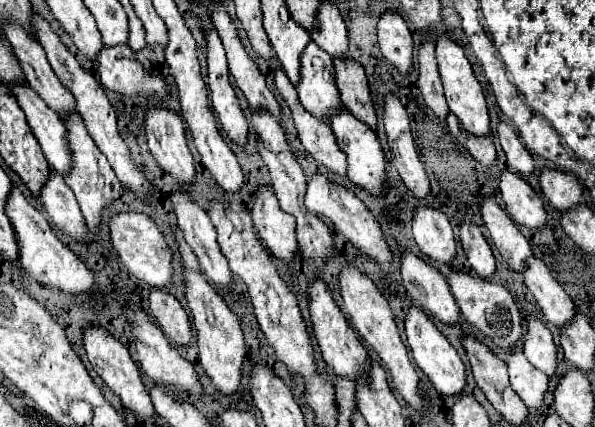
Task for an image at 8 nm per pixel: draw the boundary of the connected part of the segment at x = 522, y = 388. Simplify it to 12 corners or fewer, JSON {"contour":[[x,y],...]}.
{"contour":[[523,352],[507,356],[511,386],[525,406],[541,408],[549,388]]}

